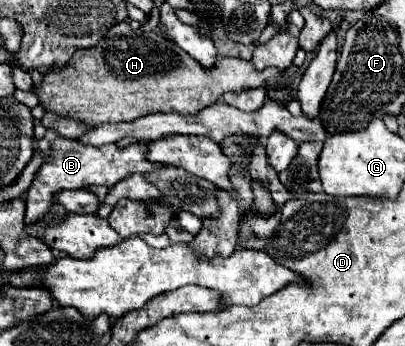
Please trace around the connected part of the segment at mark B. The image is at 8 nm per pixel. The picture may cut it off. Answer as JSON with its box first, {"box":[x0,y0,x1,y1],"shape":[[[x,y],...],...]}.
{"box":[24,131,162,223],"shape":[[[46,131],[42,139],[36,139],[36,149],[44,149],[50,159],[38,169],[32,187],[28,189],[24,201],[26,201],[26,223],[38,221],[48,207],[54,203],[54,193],[60,189],[82,189],[88,185],[104,185],[104,187],[114,187],[120,179],[124,179],[130,173],[142,171],[142,173],[152,173],[162,169],[162,163],[152,163],[148,161],[148,143],[132,143],[126,147],[118,147],[116,143],[108,143],[102,147],[92,147],[86,145],[78,139],[66,139],[56,135],[56,131]]]}

